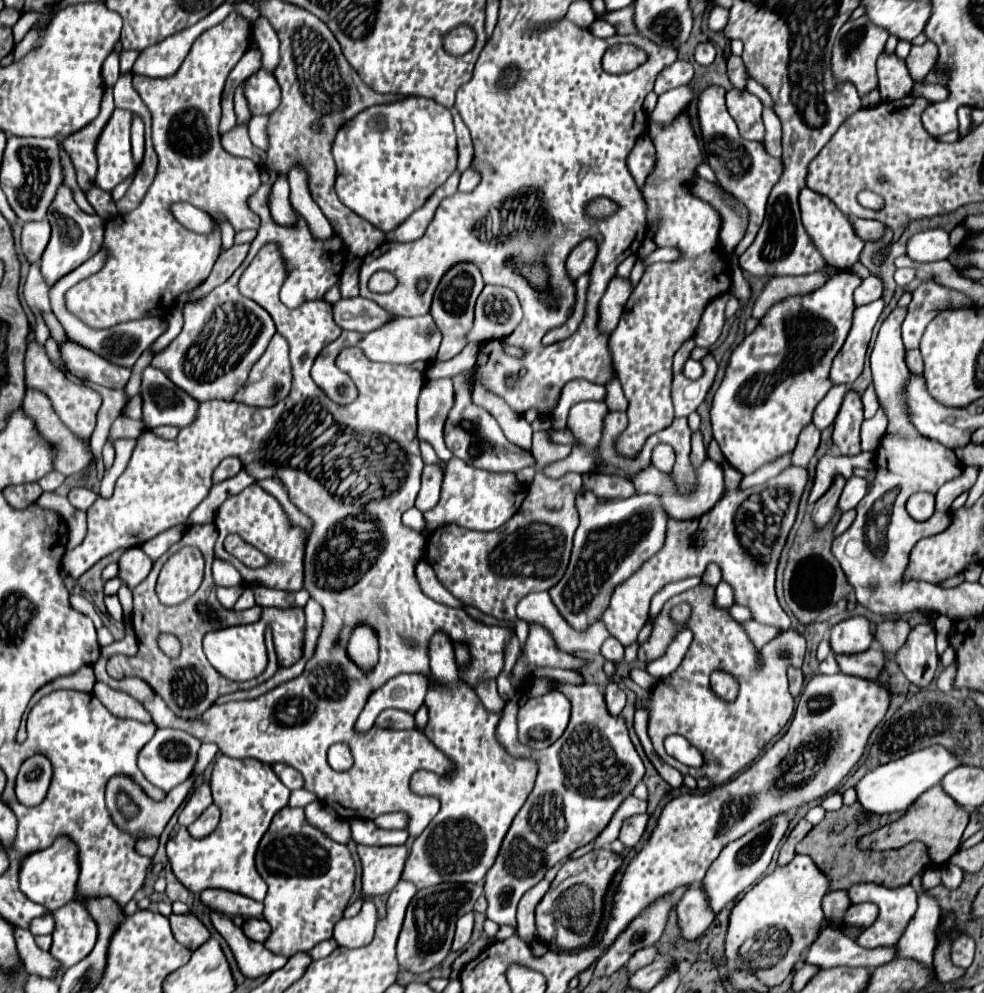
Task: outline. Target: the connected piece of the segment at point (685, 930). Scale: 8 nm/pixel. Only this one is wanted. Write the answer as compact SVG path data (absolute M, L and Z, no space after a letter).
M701 884L689 886L687 894L677 904L677 916L685 940L695 940L707 930L707 926L713 922L715 916Z

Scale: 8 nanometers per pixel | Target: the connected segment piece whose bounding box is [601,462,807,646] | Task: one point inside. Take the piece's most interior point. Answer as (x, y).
(719, 536)

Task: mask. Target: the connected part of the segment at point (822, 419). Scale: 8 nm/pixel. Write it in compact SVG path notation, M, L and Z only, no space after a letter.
M845 384L833 386L831 392L827 392L827 396L817 404L817 408L815 408L815 412L813 412L813 424L815 424L819 430L825 430L827 426L833 424L839 408L841 408L841 402L843 402L845 392L847 392L847 386L845 386Z

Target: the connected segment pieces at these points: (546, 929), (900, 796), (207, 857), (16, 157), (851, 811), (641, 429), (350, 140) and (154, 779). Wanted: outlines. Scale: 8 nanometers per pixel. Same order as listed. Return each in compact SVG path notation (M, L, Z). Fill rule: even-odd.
M605 848L593 850L581 858L565 860L549 892L545 894L545 898L537 908L539 938L555 950L575 950L589 946L599 928L607 886L619 866L621 866L621 856Z
M939 746L911 752L899 760L891 760L867 772L855 784L857 802L865 812L871 812L871 814L891 814L891 812L907 810L919 798L919 794L939 784L939 780L943 780L943 776L957 766L961 766L961 760L953 752L947 752L945 748L939 748Z
M219 756L211 772L213 802L221 810L221 822L217 828L201 838L191 838L187 828L177 824L167 842L167 856L171 860L173 874L193 894L201 894L207 888L219 888L243 894L257 902L263 902L267 884L255 870L255 852L259 840L267 832L273 816L289 804L291 790L273 772L271 764L255 758L229 758Z
M19 136L7 138L7 148L1 166L1 188L9 200L9 206L13 208L13 212L21 222L47 218L57 188L63 184L63 166L59 154L61 144L55 138L27 138L27 140Z
M841 808L837 812L827 812L825 818L817 826L813 826L813 830L797 844L797 854L811 856L811 860L817 864L817 868L829 878L831 890L847 890L851 884L859 884L859 882L877 882L887 888L897 888L897 886L909 884L911 878L919 870L933 866L931 860L927 860L927 848L923 848L923 844L907 844L901 850L889 852L889 856L885 856L885 860L883 860L883 852L859 850L857 840L861 836L861 828L855 820L857 812L861 812L861 810L859 808ZM837 818L849 820L849 826L843 834L831 834L831 830L829 830Z
M683 112L683 116L679 116L671 126L649 122L647 134L657 148L655 172L651 172L643 188L643 198L647 202L647 236L651 236L659 246L679 248L683 252L683 260L669 264L655 262L647 266L643 278L625 304L617 328L611 332L609 348L615 372L629 400L629 426L615 440L617 452L625 458L635 458L651 434L671 424L673 354L685 340L693 338L705 306L715 296L731 288L731 272L725 254L719 250L721 216L707 202L691 196L689 192L695 168L699 166L699 160L703 160L689 114ZM657 220L661 220L659 228L653 226Z
M409 96L401 102L371 106L339 128L333 142L333 158L337 164L335 190L339 200L381 232L391 232L417 208L421 208L423 202L457 168L457 142L451 112L441 104L421 96Z
M157 728L155 736L143 746L143 750L139 752L139 770L143 772L143 776L157 788L161 788L163 792L169 792L171 788L175 788L177 784L185 782L189 778L189 774L193 772L195 760L197 760L197 750L199 750L201 742L183 732L183 730L165 730L165 728Z

